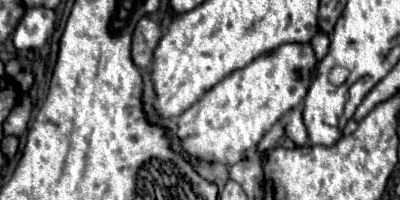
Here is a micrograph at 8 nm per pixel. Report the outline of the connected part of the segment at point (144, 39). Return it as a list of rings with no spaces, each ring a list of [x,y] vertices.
[[[142,18],[136,24],[134,36],[132,36],[132,60],[138,68],[146,68],[152,62],[152,52],[160,36],[162,36],[160,26],[150,18]]]

